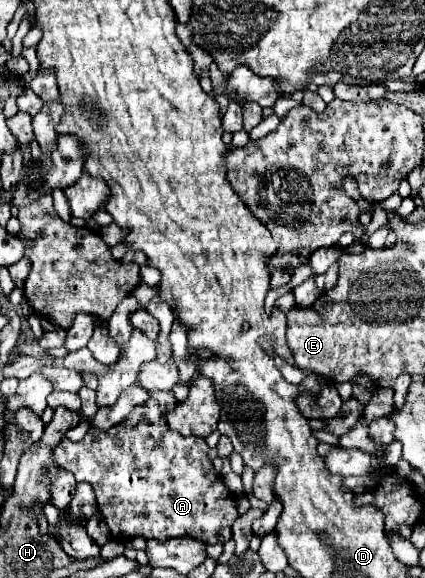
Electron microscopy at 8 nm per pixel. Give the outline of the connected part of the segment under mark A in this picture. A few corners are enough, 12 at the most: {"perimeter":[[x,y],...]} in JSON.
{"perimeter":[[151,393],[53,451],[115,539],[227,543],[235,495]]}

